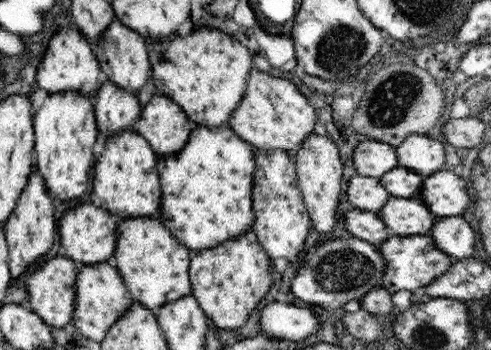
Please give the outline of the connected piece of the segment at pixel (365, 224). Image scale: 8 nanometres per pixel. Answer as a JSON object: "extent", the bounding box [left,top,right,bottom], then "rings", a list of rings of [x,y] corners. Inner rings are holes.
{"extent":[344,209,392,246],"rings":[[[354,209],[344,217],[346,218],[344,224],[348,232],[352,233],[352,237],[381,246],[388,237],[392,236],[386,223],[375,212]]]}

